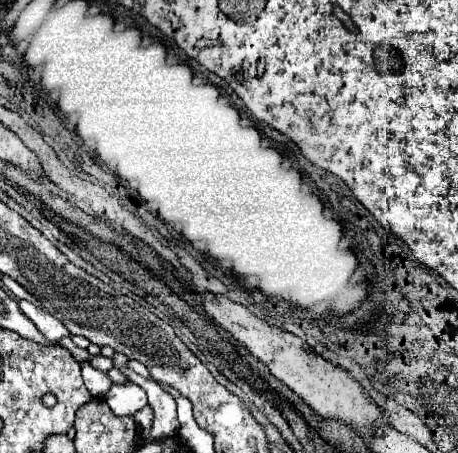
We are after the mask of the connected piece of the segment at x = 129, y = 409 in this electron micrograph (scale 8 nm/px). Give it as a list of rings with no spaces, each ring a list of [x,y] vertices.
[[[113,384],[105,396],[107,406],[115,416],[135,416],[147,406],[147,396],[137,384]]]

